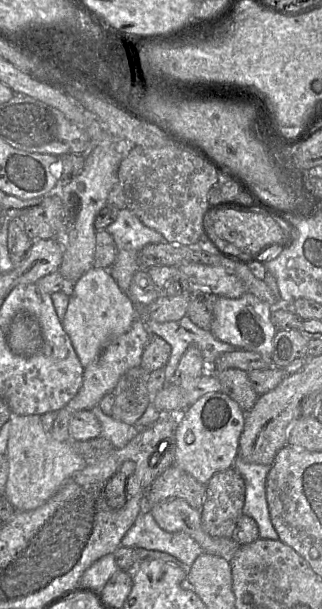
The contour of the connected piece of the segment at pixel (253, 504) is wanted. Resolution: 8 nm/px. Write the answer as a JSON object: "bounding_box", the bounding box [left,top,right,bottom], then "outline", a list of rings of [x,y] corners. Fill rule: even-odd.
{"bounding_box":[233,457,279,540],"outline":[[[237,457],[233,467],[245,482],[243,515],[256,521],[259,538],[279,540],[278,533],[271,523],[266,500],[266,478],[272,465],[247,463]]]}

